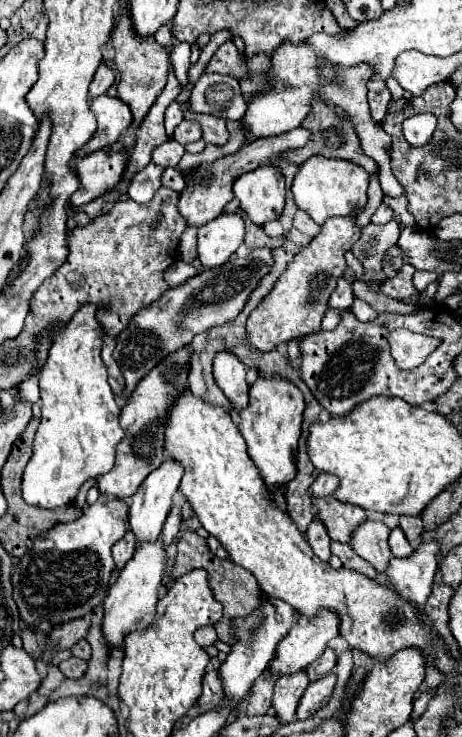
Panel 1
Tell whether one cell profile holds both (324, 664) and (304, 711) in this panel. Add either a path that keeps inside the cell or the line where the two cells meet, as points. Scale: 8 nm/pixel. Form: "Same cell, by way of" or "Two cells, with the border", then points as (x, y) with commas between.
Two cells, with the border (310, 680), (317, 680), (320, 676), (334, 672)

